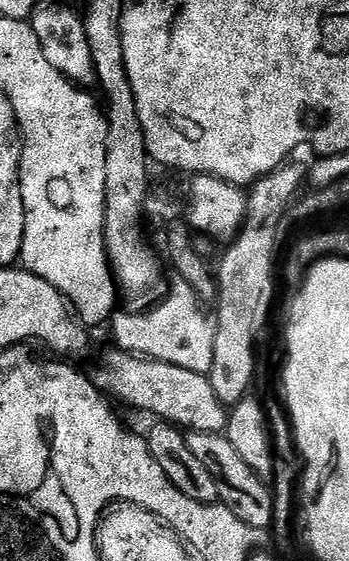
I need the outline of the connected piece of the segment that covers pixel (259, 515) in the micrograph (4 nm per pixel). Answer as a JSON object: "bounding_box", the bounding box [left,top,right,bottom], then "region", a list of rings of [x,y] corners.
{"bounding_box":[186,432,274,531],"region":[[[189,432],[186,438],[194,459],[198,459],[198,463],[202,463],[202,467],[206,467],[206,471],[210,471],[212,478],[220,482],[220,501],[232,509],[234,515],[238,515],[238,519],[242,519],[242,523],[246,523],[254,531],[269,528],[273,524],[274,516],[273,490],[268,490],[269,486],[258,474],[250,471],[250,467],[246,467],[242,455],[238,455],[238,451],[234,451],[234,443],[230,443],[228,436],[224,433]]]}

